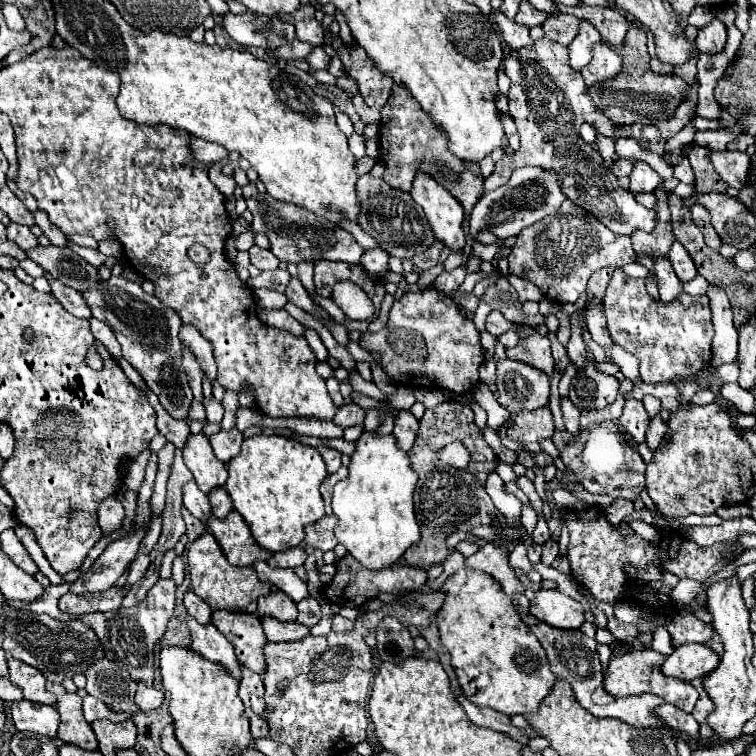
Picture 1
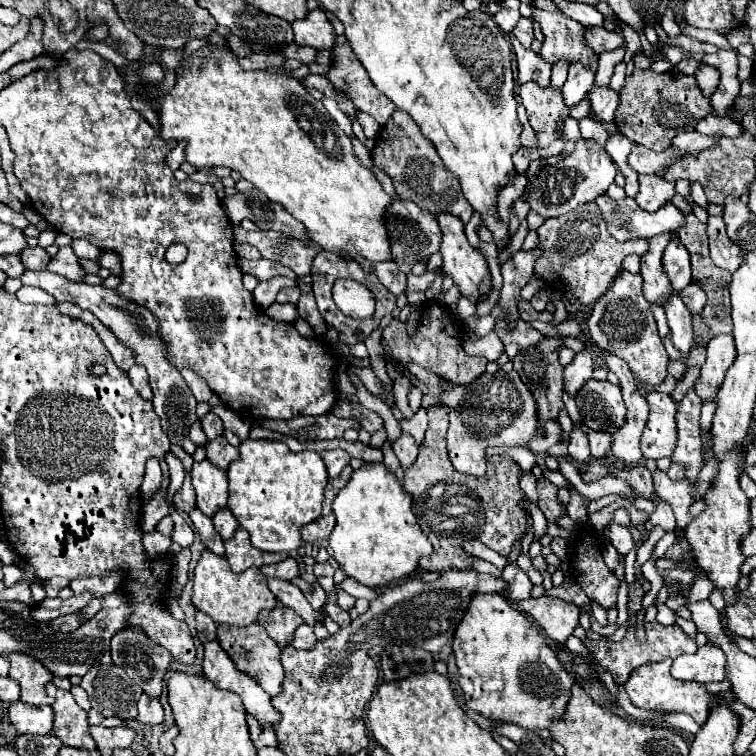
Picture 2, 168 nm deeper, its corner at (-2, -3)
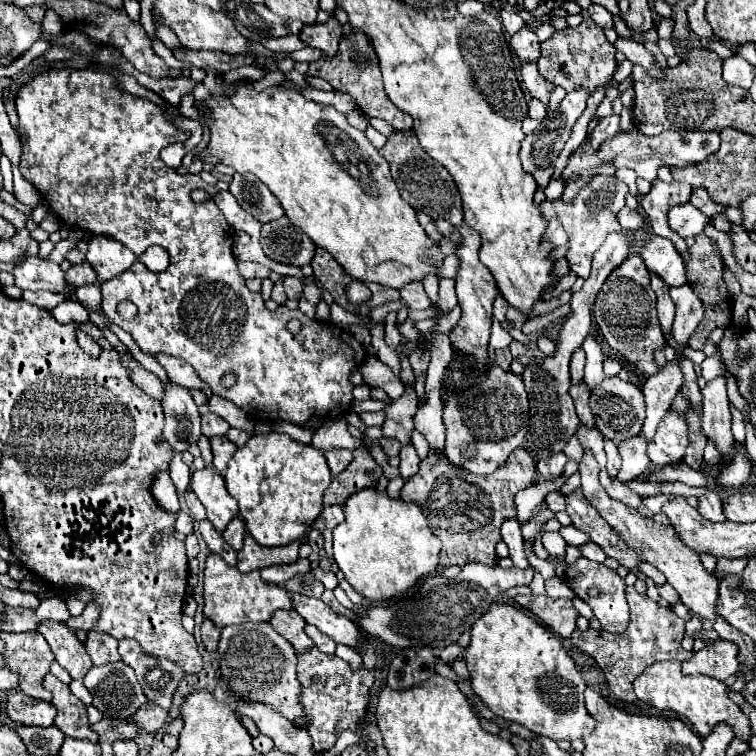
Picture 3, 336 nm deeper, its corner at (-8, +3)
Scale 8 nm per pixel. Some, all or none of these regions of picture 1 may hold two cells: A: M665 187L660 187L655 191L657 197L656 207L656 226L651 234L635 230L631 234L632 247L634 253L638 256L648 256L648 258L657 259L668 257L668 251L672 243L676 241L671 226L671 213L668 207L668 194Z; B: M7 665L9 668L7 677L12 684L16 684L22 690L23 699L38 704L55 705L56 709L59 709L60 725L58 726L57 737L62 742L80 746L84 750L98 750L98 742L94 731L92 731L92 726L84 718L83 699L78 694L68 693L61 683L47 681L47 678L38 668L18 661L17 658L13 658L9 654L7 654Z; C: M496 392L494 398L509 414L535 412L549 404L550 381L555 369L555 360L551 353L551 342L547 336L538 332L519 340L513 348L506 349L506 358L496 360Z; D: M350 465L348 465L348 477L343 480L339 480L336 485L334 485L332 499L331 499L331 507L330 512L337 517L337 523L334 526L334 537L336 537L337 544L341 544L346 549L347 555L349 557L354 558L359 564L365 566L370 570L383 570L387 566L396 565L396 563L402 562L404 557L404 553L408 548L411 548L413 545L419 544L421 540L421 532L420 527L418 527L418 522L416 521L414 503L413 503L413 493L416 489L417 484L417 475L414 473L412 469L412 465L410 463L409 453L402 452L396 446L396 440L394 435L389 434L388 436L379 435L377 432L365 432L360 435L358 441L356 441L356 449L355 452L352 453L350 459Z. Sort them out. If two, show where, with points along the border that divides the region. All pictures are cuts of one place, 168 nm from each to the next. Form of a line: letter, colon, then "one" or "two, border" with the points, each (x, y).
A: one
B: two, border (46, 680), (44, 686), (56, 698), (55, 704)
C: two, border (506, 357), (532, 365), (549, 377)
D: one

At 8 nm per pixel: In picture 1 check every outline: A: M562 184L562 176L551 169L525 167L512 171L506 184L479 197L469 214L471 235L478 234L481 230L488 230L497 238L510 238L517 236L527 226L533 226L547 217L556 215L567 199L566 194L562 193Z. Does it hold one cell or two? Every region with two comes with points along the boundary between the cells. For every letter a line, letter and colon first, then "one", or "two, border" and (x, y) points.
A: one

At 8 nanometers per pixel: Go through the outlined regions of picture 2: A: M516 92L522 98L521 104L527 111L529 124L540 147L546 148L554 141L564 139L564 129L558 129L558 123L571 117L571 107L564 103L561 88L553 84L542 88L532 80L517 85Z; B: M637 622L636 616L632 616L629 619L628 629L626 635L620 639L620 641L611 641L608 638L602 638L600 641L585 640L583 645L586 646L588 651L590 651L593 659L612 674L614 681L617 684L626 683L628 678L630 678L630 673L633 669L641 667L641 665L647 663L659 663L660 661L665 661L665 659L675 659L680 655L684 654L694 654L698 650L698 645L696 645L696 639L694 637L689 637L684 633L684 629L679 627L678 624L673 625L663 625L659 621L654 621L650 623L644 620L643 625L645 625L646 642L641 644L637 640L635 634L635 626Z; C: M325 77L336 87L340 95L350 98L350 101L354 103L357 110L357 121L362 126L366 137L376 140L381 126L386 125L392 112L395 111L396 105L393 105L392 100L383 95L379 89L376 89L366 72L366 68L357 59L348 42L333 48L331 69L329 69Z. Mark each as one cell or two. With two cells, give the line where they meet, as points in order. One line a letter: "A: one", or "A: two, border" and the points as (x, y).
A: one
B: one
C: two, border (357, 112), (359, 110), (367, 112), (381, 125)

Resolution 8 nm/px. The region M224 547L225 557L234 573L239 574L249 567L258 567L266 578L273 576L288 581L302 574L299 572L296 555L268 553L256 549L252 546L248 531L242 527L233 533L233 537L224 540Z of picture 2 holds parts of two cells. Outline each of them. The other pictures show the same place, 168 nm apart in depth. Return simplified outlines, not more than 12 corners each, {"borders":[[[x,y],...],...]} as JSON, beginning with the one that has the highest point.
{"borders":[[[239,527],[224,540],[230,570],[279,563],[287,553],[268,553],[252,546]],[[296,555],[259,569],[266,578],[291,581],[299,572]]]}

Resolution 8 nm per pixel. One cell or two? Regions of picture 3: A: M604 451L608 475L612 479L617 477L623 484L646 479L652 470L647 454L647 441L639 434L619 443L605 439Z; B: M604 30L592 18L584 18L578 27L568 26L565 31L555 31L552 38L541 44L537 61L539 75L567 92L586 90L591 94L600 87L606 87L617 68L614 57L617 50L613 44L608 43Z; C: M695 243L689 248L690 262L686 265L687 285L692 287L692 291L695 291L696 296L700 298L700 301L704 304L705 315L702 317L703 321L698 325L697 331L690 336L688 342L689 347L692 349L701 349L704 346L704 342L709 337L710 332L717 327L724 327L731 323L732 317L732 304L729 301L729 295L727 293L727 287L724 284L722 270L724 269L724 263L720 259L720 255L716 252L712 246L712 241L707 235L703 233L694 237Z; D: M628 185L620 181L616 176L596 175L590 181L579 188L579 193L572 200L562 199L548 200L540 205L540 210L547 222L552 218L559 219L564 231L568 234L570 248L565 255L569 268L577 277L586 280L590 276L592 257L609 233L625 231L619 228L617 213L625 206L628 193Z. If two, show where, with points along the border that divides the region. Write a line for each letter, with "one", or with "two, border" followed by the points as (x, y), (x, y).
A: two, border (617, 443), (620, 458), (617, 476)
B: one
C: one
D: one

